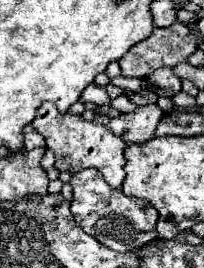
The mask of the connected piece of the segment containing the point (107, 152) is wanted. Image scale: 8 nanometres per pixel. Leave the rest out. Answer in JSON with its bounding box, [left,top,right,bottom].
[32,102,126,190]

